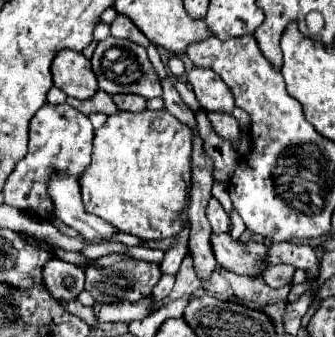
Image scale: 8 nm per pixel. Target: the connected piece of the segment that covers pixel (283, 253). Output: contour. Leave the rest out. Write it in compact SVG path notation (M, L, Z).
M291 242L271 244L269 254L267 254L267 262L271 262L271 264L291 264L295 268L301 268L309 274L311 284L315 282L315 278L319 274L319 262L315 258L315 248L305 246L305 244L291 244Z

